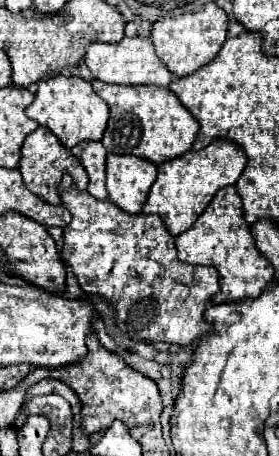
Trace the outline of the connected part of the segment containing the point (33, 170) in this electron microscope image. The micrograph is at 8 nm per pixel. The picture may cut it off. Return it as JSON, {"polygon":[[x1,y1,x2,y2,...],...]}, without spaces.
{"polygon":[[38,127,30,137,24,139,20,153,22,153,22,157,20,157,18,169,20,169,20,173,22,173,24,185,26,185,36,197,44,199,46,203,50,203,50,205,60,205,58,185,60,185,60,179,62,179,64,171,68,171,68,173,74,177,74,181,76,181,76,185,78,185,80,189,86,189,86,185,88,185,88,175,86,175,84,167,82,167,82,165,76,165,78,161,74,159,74,155,72,155,66,147,60,145,60,141,56,139,56,135,54,135,50,129]]}

